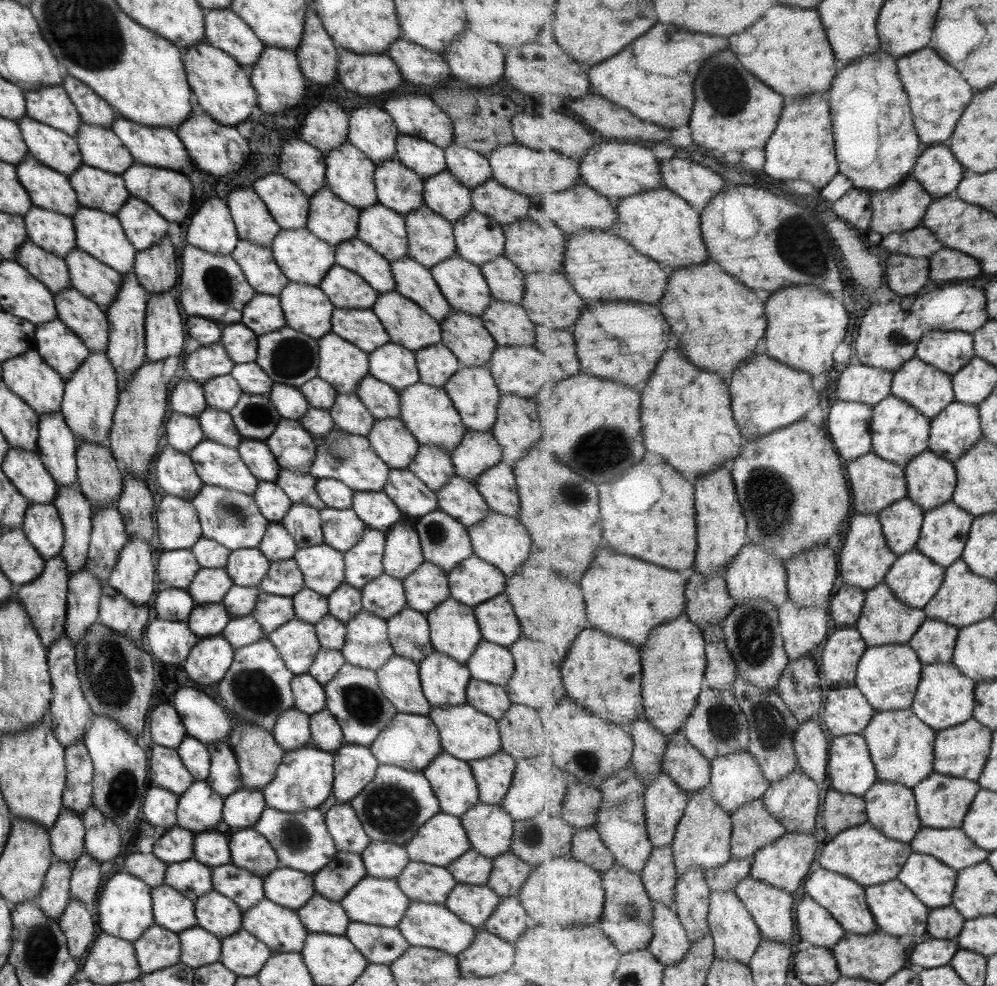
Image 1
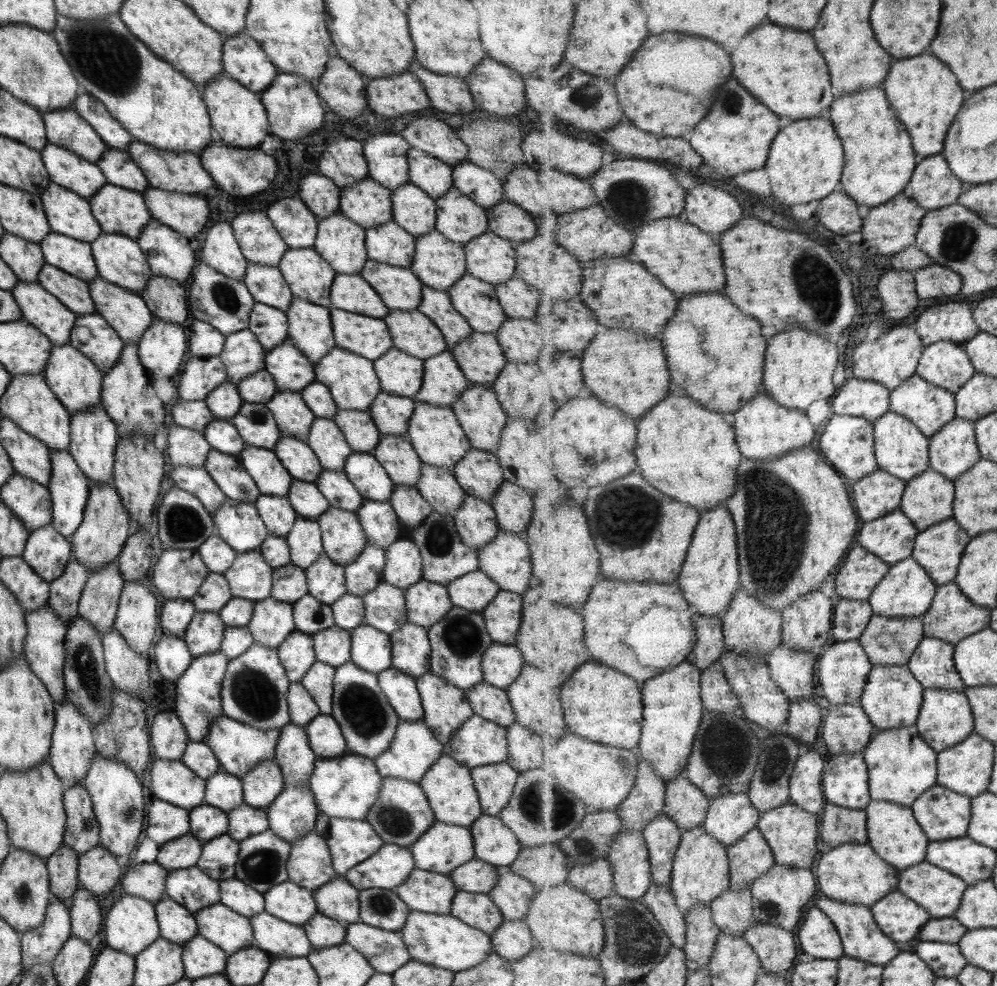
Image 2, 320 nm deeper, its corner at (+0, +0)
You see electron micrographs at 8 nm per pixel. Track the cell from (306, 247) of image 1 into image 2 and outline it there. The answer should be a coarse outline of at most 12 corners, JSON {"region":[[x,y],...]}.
{"region":[[312,248],[277,268],[294,298],[331,309],[336,273]]}

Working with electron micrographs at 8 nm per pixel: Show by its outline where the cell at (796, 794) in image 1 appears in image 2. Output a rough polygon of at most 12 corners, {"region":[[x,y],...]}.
{"region":[[793,802],[758,827],[776,864],[811,868],[819,817]]}

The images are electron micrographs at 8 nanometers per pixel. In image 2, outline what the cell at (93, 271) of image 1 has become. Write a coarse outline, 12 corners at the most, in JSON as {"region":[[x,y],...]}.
{"region":[[99,276],[95,313],[123,345],[137,345],[153,318],[139,294]]}

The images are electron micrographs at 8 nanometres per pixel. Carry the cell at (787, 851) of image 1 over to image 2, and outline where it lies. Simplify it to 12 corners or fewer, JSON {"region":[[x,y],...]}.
{"region":[[776,864],[751,886],[754,918],[785,930],[818,892],[809,868]]}

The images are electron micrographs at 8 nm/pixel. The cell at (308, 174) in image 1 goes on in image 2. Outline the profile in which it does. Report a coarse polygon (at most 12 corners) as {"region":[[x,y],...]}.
{"region":[[316,173],[299,180],[298,198],[316,219],[340,210],[340,190]]}

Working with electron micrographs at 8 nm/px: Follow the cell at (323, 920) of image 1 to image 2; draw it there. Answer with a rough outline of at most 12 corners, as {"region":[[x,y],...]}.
{"region":[[316,913],[301,926],[314,950],[344,942],[345,925]]}

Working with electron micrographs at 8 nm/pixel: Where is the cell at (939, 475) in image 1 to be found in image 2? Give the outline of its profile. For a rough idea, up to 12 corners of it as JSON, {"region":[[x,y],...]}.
{"region":[[931,468],[900,508],[921,531],[954,518],[956,483]]}

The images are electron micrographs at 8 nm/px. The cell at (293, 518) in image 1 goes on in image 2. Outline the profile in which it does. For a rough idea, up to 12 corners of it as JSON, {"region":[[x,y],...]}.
{"region":[[297,516],[284,539],[290,563],[311,566],[323,550],[316,520]]}

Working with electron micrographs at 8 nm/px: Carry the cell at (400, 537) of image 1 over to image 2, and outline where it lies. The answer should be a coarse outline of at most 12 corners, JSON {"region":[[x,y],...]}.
{"region":[[404,534],[384,548],[382,583],[421,579],[417,546]]}

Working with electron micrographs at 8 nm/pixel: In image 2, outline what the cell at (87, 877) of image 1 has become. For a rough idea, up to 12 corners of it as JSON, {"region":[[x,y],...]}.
{"region":[[80,886],[69,903],[70,933],[88,943],[101,928],[94,894]]}

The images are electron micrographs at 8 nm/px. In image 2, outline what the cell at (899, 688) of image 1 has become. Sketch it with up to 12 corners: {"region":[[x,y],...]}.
{"region":[[874,665],[859,704],[877,730],[913,726],[926,688]]}

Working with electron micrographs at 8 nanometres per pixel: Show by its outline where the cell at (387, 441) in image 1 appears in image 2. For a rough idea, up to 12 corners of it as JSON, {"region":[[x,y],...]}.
{"region":[[404,436],[371,455],[394,484],[413,487],[423,464]]}

